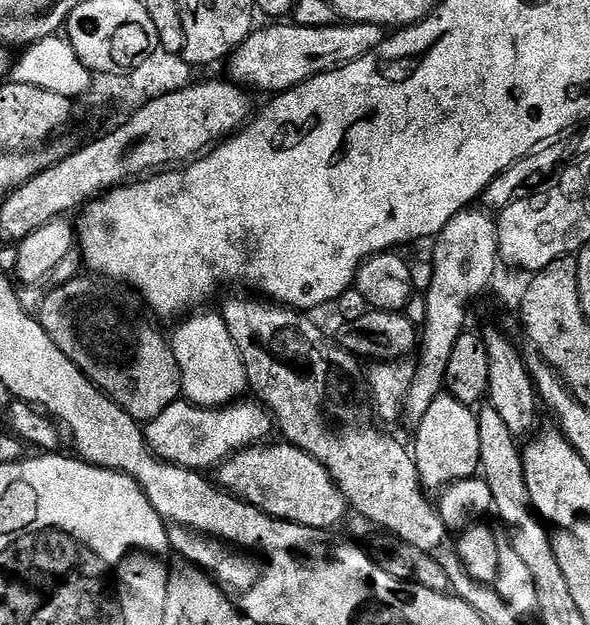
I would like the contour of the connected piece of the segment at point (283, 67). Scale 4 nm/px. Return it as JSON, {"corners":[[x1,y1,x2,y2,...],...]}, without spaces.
{"corners":[[271,22,268,28,260,27,252,31,251,35,245,38,245,42,240,44,231,53,226,61,230,79,244,89,260,88,267,94,278,94,288,92,290,88,295,88,301,82,311,80,322,72,332,72,334,68,344,68,349,62,357,62,357,58,365,58,374,54,377,46,381,46,385,39,385,29,381,24,353,24,350,22,336,22,333,26,301,26,294,22]]}

